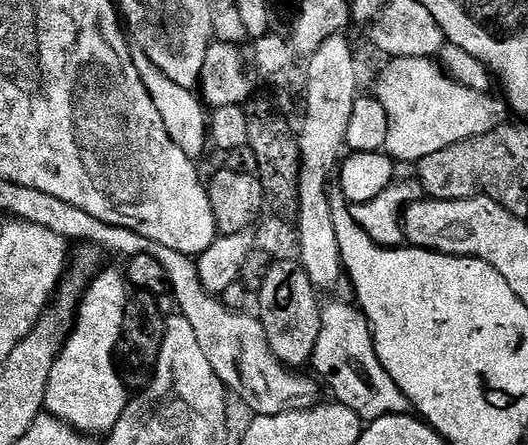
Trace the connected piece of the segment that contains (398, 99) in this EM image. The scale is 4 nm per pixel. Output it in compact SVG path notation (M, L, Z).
M391 58L385 64L387 66L383 68L382 75L378 78L376 97L380 100L380 104L384 104L384 112L388 112L384 150L395 163L417 164L424 156L440 152L440 148L448 148L460 140L492 132L507 121L508 106L501 97L494 98L495 96L490 94L481 94L472 88L464 88L464 84L456 84L456 80L448 77L434 58Z

